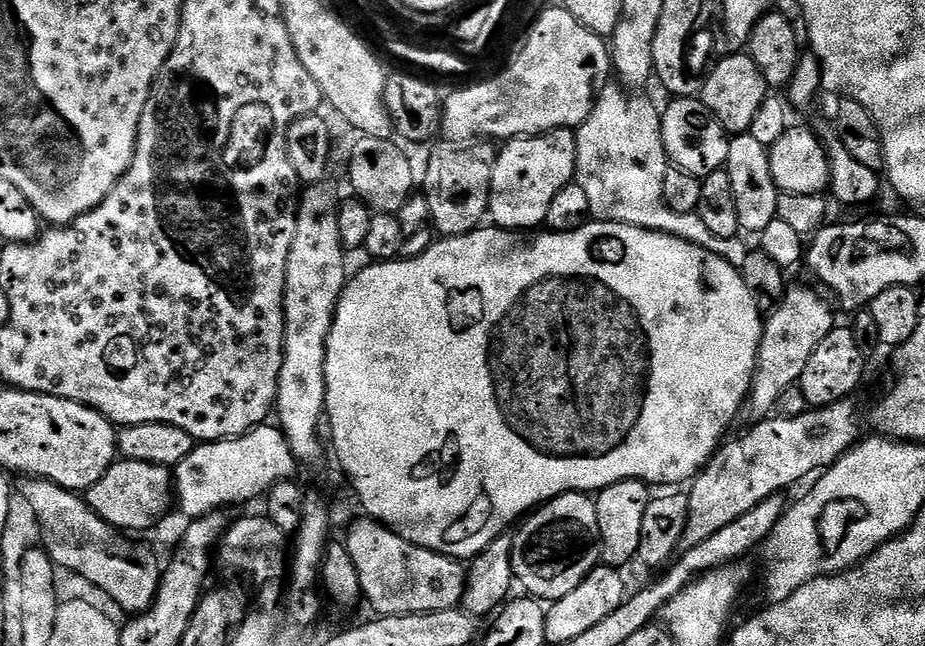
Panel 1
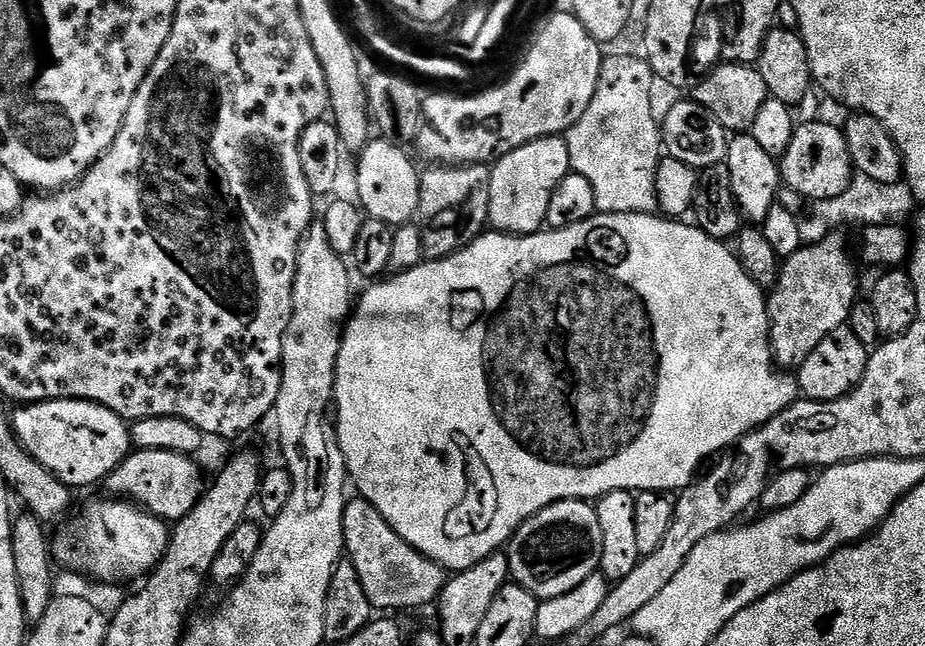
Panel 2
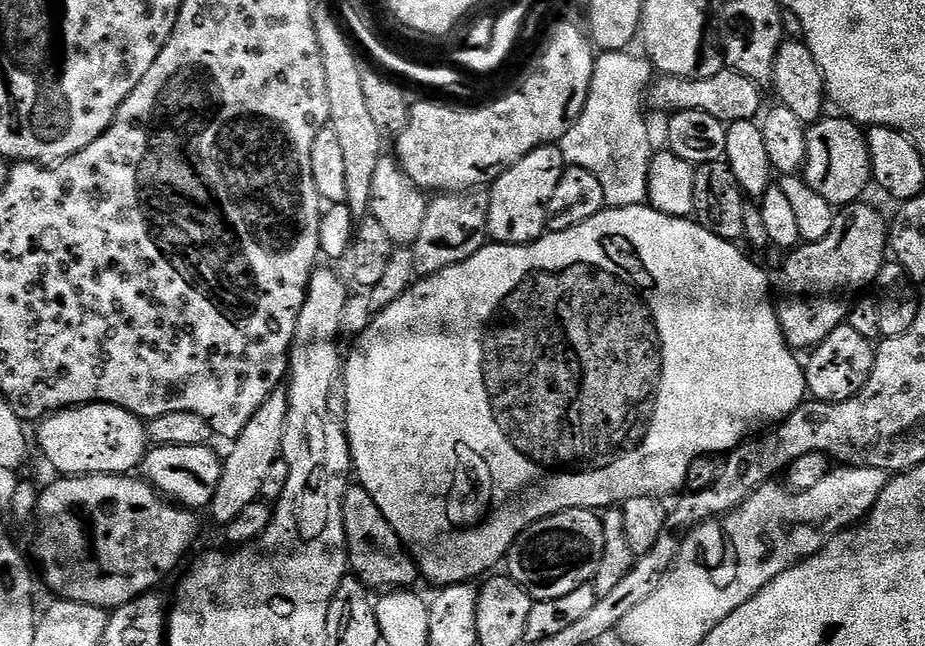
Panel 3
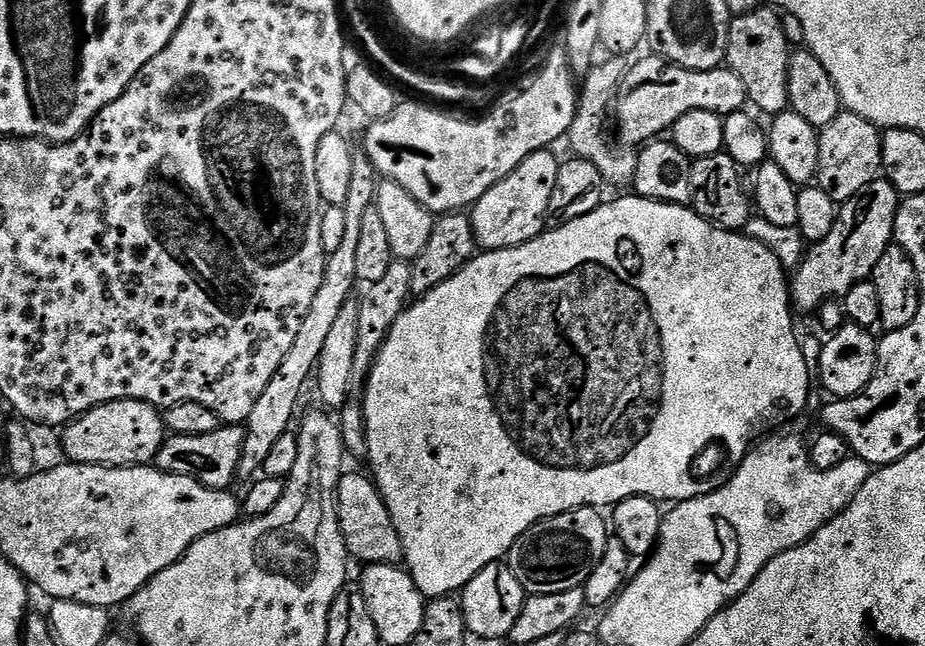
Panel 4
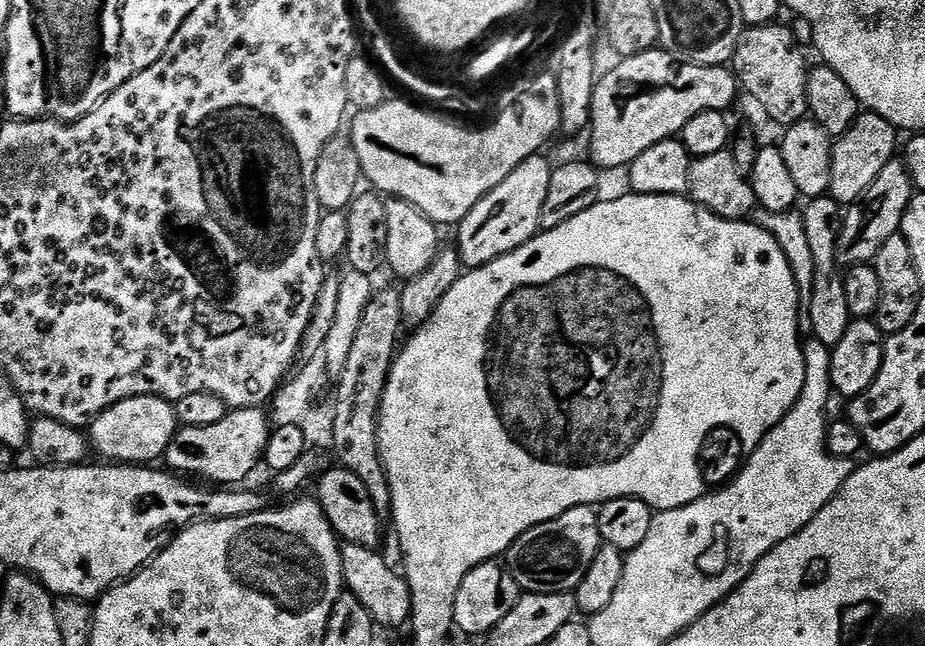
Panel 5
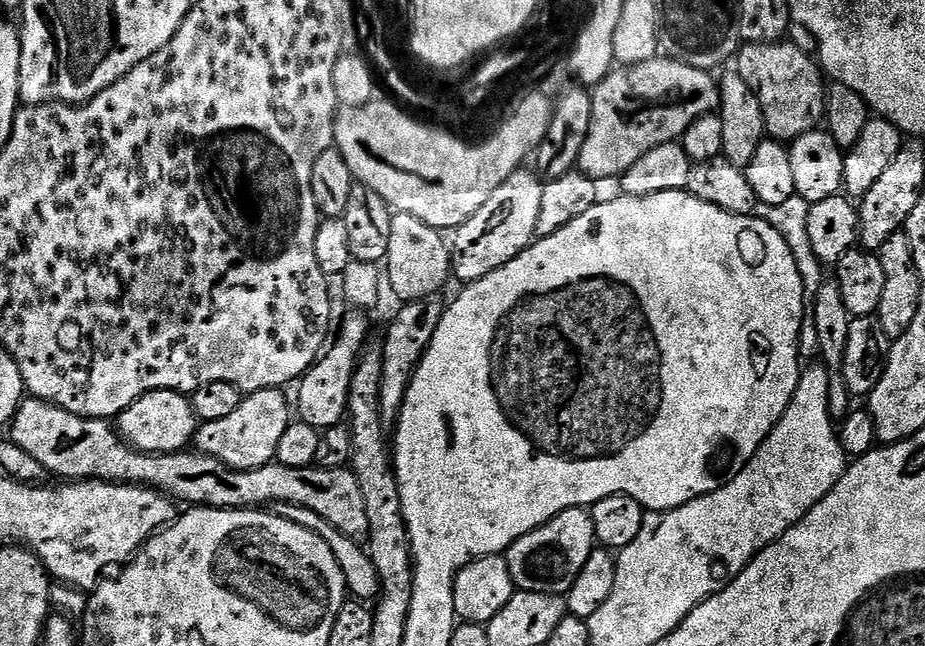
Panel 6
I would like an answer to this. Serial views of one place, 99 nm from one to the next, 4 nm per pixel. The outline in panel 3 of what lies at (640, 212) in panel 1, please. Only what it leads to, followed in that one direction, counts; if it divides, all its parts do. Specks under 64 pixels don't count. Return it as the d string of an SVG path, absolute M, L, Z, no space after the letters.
M625 50L622 52L600 52L596 57L596 65L594 66L594 74L590 82L590 90L588 97L584 103L582 114L570 126L570 130L558 142L558 147L564 155L565 165L581 168L582 170L590 170L590 174L594 174L594 178L598 178L598 182L602 182L602 194L604 195L605 205L609 208L629 208L635 204L644 204L648 199L648 171L650 170L650 162L654 155L654 147L652 148L652 136L648 133L648 120L644 117L644 100L646 104L646 93L649 91L650 85L654 80L654 69L652 64L643 55L637 54L635 51Z

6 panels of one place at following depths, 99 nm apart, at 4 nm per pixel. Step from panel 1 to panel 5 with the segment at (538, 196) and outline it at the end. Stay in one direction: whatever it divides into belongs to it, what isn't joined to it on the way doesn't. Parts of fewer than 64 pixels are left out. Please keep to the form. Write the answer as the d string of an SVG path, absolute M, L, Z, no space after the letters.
M537 154L523 160L497 188L491 188L480 199L478 206L474 206L474 210L470 210L470 214L466 214L466 218L460 221L458 225L458 231L460 231L458 251L465 269L471 270L486 266L490 262L518 250L527 240L531 240L541 231L542 202L546 202L546 190L550 190L550 174L553 170L553 165L547 164L542 157L543 155Z

